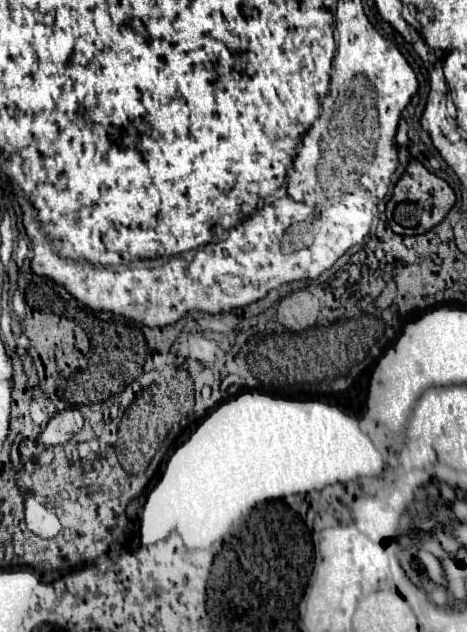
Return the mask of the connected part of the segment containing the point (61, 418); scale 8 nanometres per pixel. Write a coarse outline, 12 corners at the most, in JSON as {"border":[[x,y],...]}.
{"border":[[57,412],[37,434],[43,446],[67,444],[83,428],[81,412]]}

